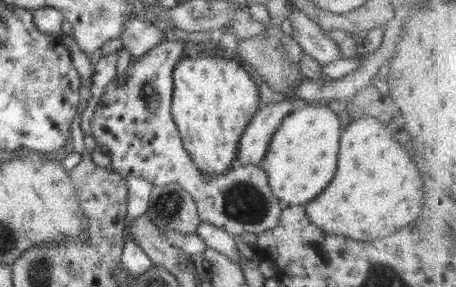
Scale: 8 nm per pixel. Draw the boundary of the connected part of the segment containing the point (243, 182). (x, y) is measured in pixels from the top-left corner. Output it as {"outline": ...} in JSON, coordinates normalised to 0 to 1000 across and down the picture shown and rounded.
{"outline":[[[357,143],[331,167],[309,209],[296,209],[279,244],[279,279],[257,279],[232,293],[224,345],[208,373],[206,401],[197,425],[197,467],[213,498],[217,519],[241,540],[241,585],[272,624],[279,613],[309,613],[342,648],[388,638],[423,690],[436,760],[445,777],[458,777],[496,801],[513,829],[522,829],[535,808],[572,815],[607,787],[616,753],[616,718],[596,672],[588,638],[586,603],[566,571],[542,571],[507,582],[489,610],[456,610],[441,599],[419,557],[414,533],[406,526],[390,460],[388,436],[375,397],[379,328],[379,244],[406,185],[406,143]]]}

